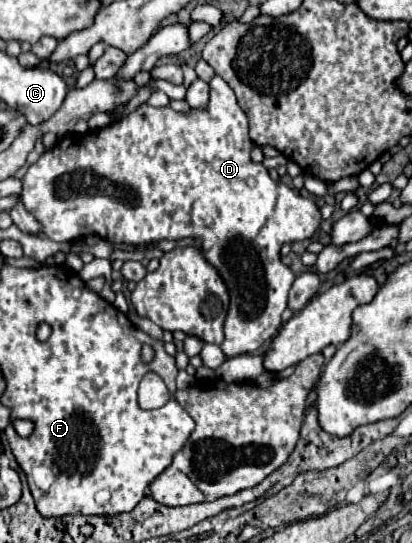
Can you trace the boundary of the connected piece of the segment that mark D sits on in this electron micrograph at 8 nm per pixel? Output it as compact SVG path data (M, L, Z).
M213 75L213 79L209 81L209 87L211 87L209 103L207 103L205 109L193 109L189 113L177 113L171 107L157 109L157 107L151 107L151 105L141 105L139 109L135 109L125 119L119 119L119 121L115 121L115 123L111 123L111 125L107 125L103 129L87 131L83 135L79 135L79 133L65 135L63 139L59 139L59 143L51 151L45 151L39 157L39 161L33 163L27 169L27 173L23 177L21 199L23 199L23 205L27 207L27 211L41 223L45 235L49 239L53 239L53 241L59 241L59 243L61 241L75 241L75 239L81 239L81 237L87 237L87 235L97 235L97 237L101 237L105 241L111 241L111 243L133 243L133 245L161 241L161 239L171 239L171 241L193 239L193 241L199 241L207 263L211 263L217 269L217 273L225 281L229 297L231 297L229 311L227 311L225 325L223 325L225 341L221 343L221 349L223 349L223 353L227 357L235 357L235 355L259 351L277 333L277 327L281 325L281 313L287 307L287 293L289 293L289 287L293 283L293 273L285 263L281 263L279 251L281 251L281 247L285 243L295 243L295 241L309 239L315 233L315 229L319 227L319 223L321 223L321 213L319 213L319 209L315 207L315 203L311 199L301 197L291 187L287 187L287 195L285 195L285 185L281 185L281 189L279 189L279 183L269 177L269 171L265 169L265 165L251 161L253 143L251 143L251 137L249 137L247 115L239 107L233 89L219 75Z

